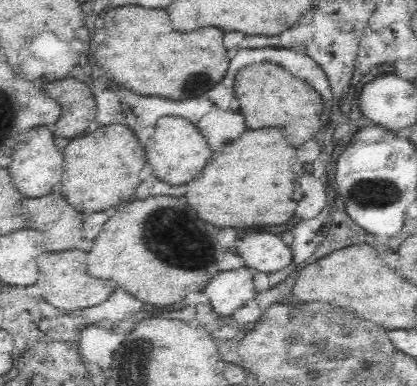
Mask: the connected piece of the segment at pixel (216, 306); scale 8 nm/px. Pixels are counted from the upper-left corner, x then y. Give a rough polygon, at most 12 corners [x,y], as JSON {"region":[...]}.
{"region":[[248,268],[218,272],[202,291],[214,315],[254,300]]}

